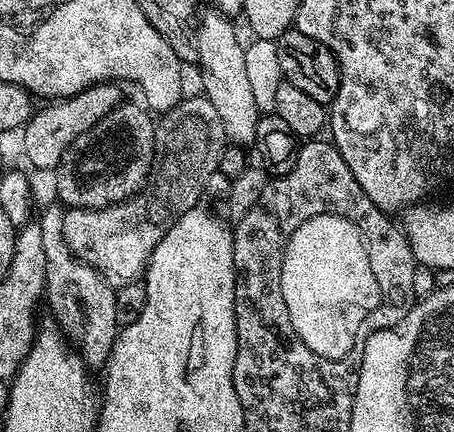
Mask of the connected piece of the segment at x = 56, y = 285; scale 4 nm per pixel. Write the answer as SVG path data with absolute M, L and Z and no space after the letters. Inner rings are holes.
M59 204L56 205L50 206L38 218L42 231L42 247L46 247L46 305L48 301L61 334L71 342L74 349L76 344L76 349L80 352L79 360L88 367L104 367L112 354L118 332L117 290L113 289L110 283L106 283L104 276L94 266L80 260L72 252L64 238L65 210Z

